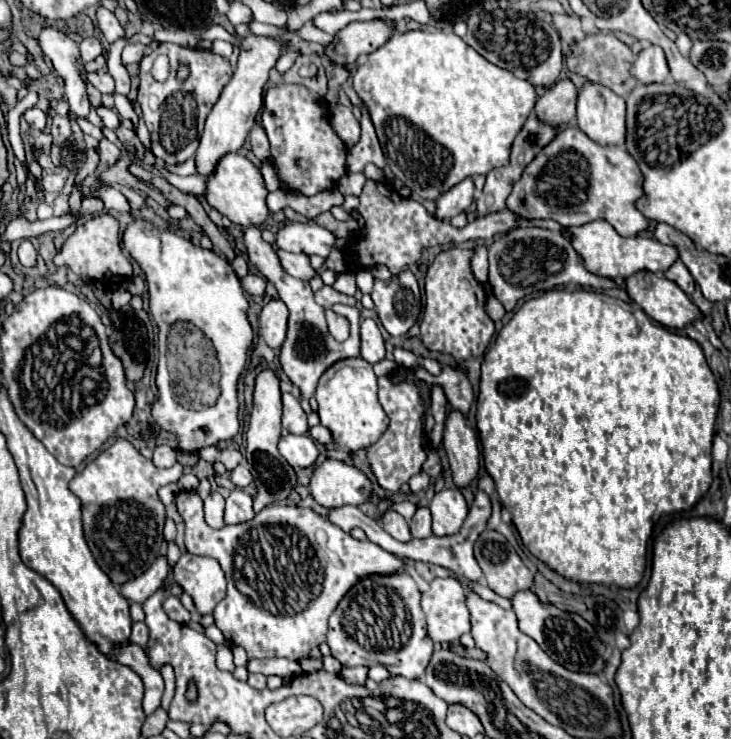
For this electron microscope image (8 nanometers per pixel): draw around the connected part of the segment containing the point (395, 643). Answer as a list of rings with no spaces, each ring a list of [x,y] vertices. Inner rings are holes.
[[[409,573],[371,575],[361,579],[339,603],[329,617],[327,643],[331,655],[343,667],[357,667],[363,663],[381,663],[391,675],[419,679],[433,653],[433,641],[425,629],[425,615],[419,605],[421,591]],[[391,595],[401,597],[407,611],[389,611]]]

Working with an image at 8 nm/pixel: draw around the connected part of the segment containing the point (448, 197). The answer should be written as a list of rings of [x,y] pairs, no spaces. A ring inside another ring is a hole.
[[[465,179],[461,183],[457,183],[455,187],[451,187],[451,191],[443,193],[437,201],[435,201],[435,217],[437,219],[451,219],[455,215],[459,215],[461,211],[465,211],[471,203],[473,203],[473,179]]]

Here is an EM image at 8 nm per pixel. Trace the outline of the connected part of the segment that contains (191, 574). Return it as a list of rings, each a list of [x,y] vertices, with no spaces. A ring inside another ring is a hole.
[[[191,553],[181,555],[173,569],[173,579],[191,595],[197,613],[213,613],[215,605],[225,597],[225,575],[219,563],[211,557],[197,557]]]

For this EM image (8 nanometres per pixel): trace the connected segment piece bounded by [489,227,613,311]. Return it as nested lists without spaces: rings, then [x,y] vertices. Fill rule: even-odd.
[[[517,227],[501,237],[489,247],[489,285],[495,297],[503,303],[507,311],[513,311],[517,303],[533,293],[549,291],[557,285],[581,285],[593,289],[609,289],[613,283],[605,277],[589,273],[571,243],[559,233],[541,227]]]

